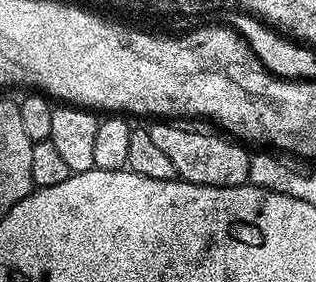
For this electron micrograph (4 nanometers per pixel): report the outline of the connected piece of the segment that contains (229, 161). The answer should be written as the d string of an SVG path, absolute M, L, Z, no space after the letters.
M159 119L150 126L150 131L159 149L172 160L173 167L177 167L182 180L213 187L237 187L248 184L251 153L246 144L227 135L218 137L215 133L202 133L199 129L182 129L179 125L182 124Z

